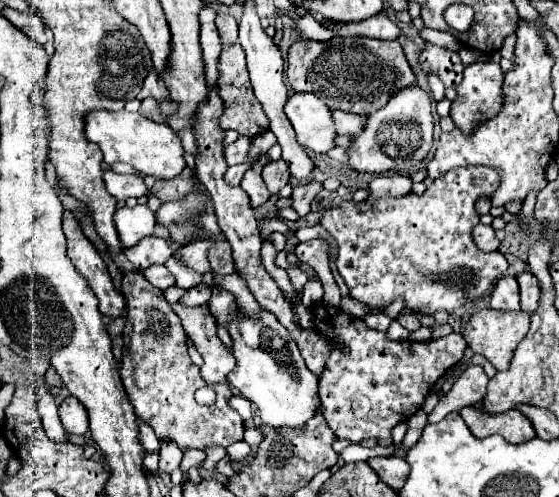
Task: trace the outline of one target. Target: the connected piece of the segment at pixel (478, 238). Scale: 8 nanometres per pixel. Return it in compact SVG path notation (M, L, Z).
M477 223L473 227L473 243L481 251L497 251L497 247L499 247L499 239L495 237L493 227L491 225L483 225L483 223Z

